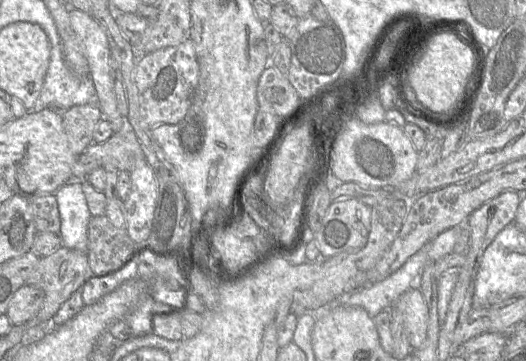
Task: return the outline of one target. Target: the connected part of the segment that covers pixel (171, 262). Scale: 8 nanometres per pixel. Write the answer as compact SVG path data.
M150 250L142 252L137 257L139 277L145 281L151 296L173 309L184 309L189 282L182 273L177 259Z

